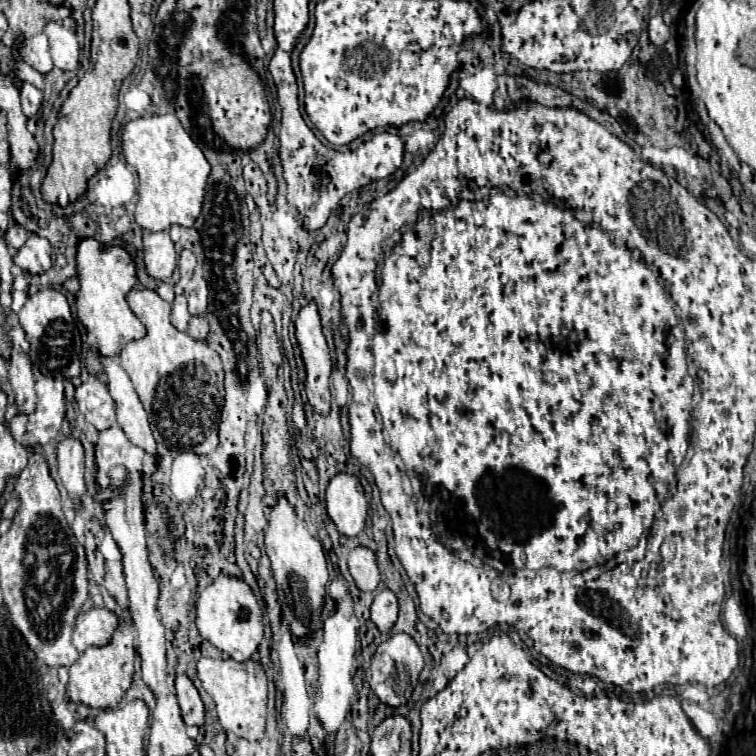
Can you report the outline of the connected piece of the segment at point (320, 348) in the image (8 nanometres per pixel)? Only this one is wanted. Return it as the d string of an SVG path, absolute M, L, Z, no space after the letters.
M313 300L301 308L295 320L295 328L297 328L295 334L301 346L305 370L307 370L307 380L305 380L307 398L319 414L327 414L331 406L329 378L331 378L333 362L331 362L327 340L321 330L319 308Z

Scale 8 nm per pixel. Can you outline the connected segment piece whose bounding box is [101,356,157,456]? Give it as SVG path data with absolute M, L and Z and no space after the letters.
M101 356L101 362L103 362L105 374L109 378L107 386L109 386L109 392L111 392L113 400L115 400L117 422L119 422L121 430L127 434L127 438L135 446L143 448L151 456L157 456L157 444L155 444L155 438L151 434L147 412L145 412L143 404L139 402L137 392L133 390L133 384L131 384L129 376L119 366L117 358Z

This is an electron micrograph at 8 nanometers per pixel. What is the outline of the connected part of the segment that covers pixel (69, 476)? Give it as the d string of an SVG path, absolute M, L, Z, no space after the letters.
M67 434L57 444L57 460L59 460L59 476L67 488L67 492L75 498L77 508L81 506L79 496L85 492L85 478L83 478L83 446L79 438L73 434Z

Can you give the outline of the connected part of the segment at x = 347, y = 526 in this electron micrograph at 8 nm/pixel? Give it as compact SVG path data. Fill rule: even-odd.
M337 474L327 486L327 514L341 534L357 536L365 526L367 498L363 486L353 474Z

